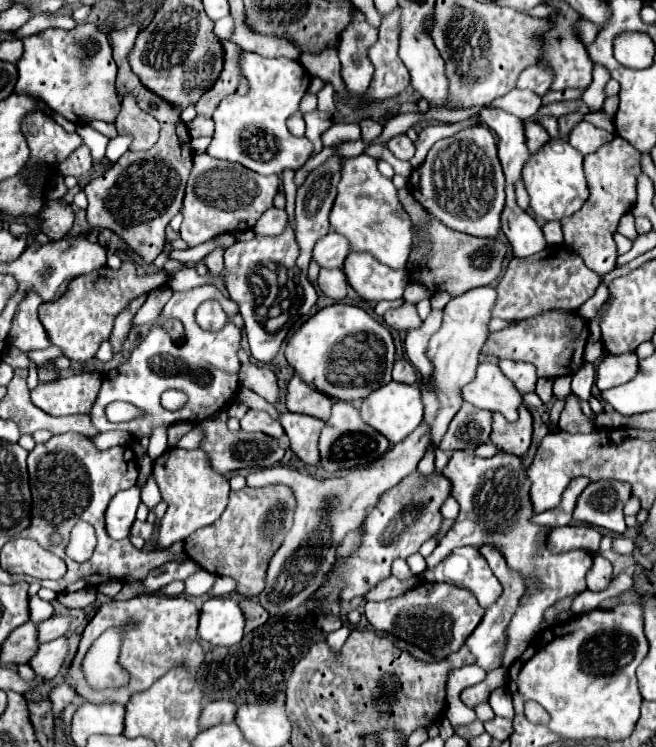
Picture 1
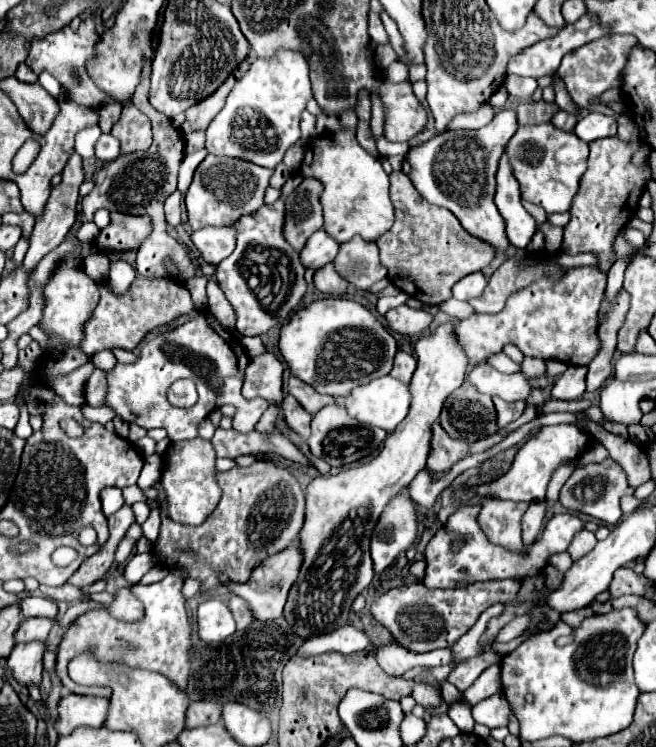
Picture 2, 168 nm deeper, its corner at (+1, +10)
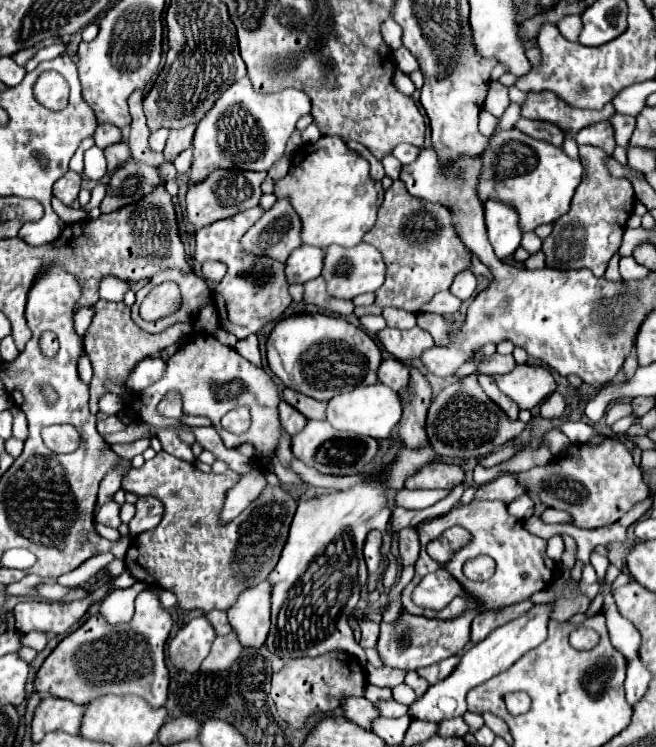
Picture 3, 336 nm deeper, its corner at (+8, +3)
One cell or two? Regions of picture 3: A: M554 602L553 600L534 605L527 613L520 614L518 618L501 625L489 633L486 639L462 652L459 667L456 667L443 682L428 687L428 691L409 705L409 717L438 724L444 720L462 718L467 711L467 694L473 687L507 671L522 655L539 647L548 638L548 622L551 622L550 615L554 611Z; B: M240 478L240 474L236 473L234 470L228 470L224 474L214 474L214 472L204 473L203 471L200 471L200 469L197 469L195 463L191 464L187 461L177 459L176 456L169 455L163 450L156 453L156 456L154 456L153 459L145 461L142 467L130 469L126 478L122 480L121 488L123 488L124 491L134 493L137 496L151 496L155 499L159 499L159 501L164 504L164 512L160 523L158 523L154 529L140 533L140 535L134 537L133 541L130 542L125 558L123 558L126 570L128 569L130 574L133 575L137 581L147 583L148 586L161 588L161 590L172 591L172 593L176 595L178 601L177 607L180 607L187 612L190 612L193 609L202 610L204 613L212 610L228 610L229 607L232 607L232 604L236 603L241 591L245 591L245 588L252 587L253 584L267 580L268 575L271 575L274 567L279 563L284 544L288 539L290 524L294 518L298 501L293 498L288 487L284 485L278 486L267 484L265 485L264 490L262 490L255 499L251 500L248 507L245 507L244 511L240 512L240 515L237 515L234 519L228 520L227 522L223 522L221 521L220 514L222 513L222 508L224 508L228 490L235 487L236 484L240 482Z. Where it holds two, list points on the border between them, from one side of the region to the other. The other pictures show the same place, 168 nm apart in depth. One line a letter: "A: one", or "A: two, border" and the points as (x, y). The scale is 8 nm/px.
A: one
B: one

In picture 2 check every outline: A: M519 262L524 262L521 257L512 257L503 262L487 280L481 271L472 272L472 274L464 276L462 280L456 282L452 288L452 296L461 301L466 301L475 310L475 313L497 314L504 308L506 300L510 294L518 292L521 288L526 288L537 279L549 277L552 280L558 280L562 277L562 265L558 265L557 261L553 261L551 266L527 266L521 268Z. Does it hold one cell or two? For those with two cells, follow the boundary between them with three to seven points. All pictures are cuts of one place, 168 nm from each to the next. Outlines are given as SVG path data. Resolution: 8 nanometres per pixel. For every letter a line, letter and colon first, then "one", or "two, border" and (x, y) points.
A: two, border (488, 280), (484, 290), (479, 295), (466, 301)

